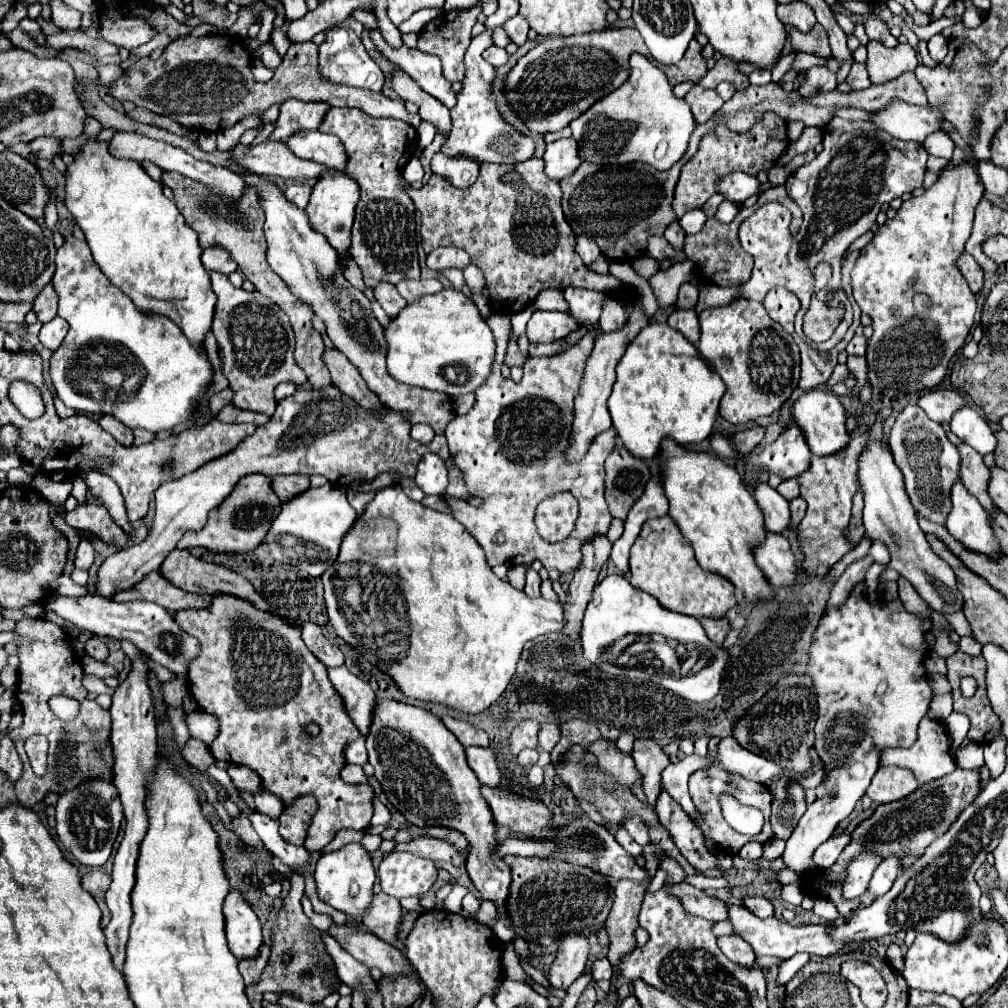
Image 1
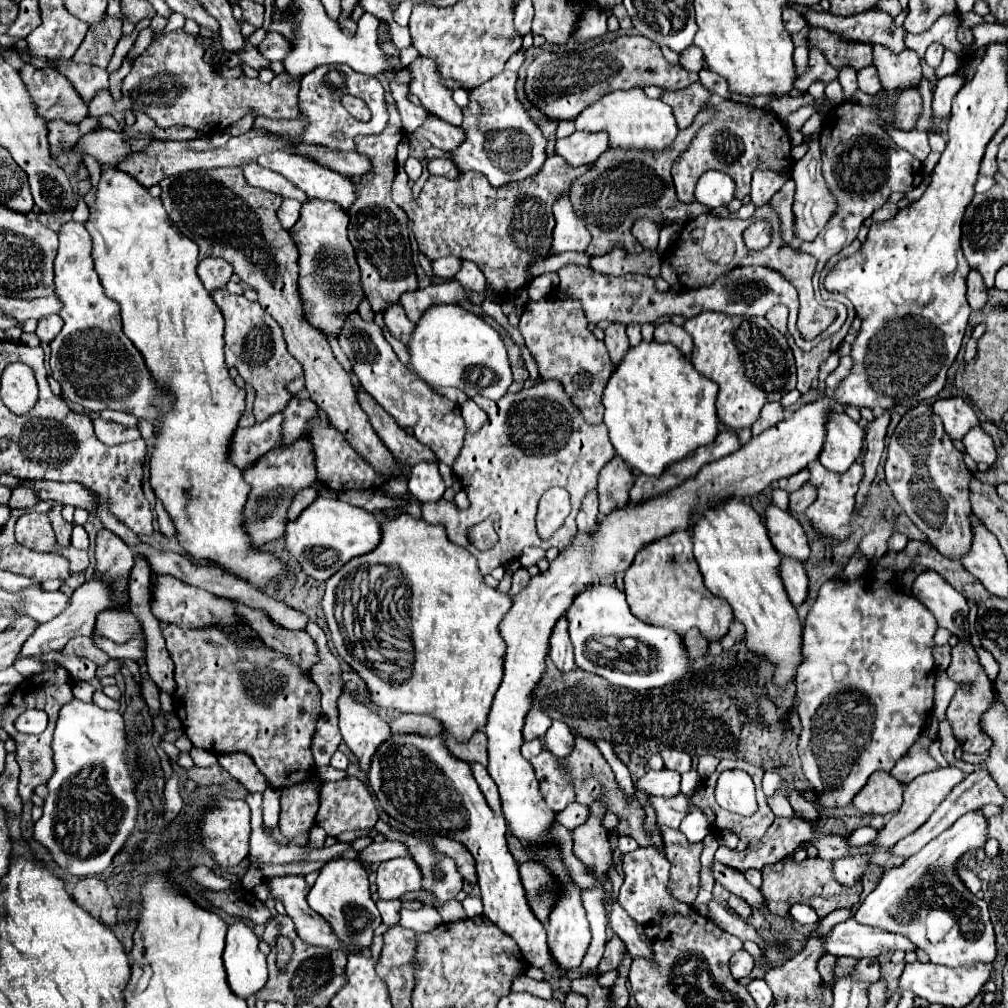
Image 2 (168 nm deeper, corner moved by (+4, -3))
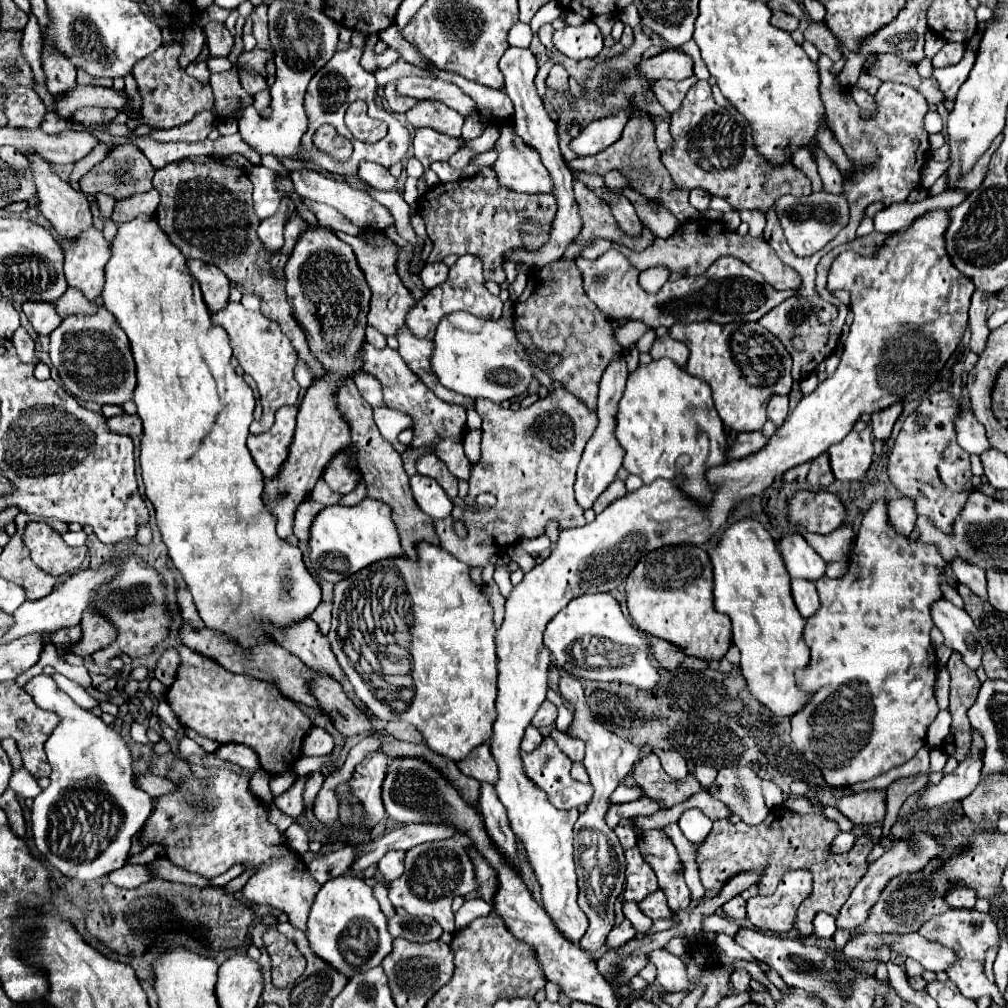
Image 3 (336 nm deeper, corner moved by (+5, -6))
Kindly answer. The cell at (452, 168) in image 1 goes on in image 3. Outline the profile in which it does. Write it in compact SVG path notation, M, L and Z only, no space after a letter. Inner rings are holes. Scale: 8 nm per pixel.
M436 161L436 163L432 163L432 165L430 165L430 169L438 175L438 179L440 179L442 183L456 181L456 179L460 179L460 177L462 177L462 175L460 175L460 171L452 169L446 161Z

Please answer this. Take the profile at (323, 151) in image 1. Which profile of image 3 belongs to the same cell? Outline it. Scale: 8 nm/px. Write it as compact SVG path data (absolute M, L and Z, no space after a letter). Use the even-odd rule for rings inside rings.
M362 161L358 165L358 177L364 179L368 185L382 189L382 191L398 191L398 181L388 173L386 167L370 161Z

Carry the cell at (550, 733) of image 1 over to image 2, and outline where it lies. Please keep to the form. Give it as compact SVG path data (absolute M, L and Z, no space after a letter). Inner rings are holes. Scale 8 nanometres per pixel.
M553 720L551 728L545 734L545 748L559 758L567 758L573 750L573 744L575 744L575 734L571 732L571 728L561 720Z

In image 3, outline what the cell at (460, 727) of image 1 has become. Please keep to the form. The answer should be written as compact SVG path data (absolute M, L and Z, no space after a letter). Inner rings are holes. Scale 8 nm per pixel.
M488 743L476 747L464 761L458 761L458 769L476 781L486 781L492 785L496 783L496 763L492 761Z

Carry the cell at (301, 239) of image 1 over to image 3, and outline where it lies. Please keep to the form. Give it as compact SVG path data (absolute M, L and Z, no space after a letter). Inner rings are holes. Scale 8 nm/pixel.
M364 341L358 357L362 359L362 371L374 375L380 381L386 407L400 411L400 413L406 413L412 419L414 436L410 445L413 448L432 447L434 453L444 461L444 465L448 467L448 471L454 477L468 481L470 461L466 459L464 449L462 449L462 437L464 437L464 431L466 431L466 409L462 405L454 405L454 403L446 403L442 399L438 399L420 381L420 377L416 377L416 373L412 373L408 369L408 365L400 357L400 353L390 349L390 347L376 349L374 345Z

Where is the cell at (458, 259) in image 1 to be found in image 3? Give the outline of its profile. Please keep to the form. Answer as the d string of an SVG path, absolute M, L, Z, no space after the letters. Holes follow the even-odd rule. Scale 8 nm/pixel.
M426 263L424 269L420 271L420 279L426 289L440 285L442 281L446 281L446 277L448 277L448 267L444 263Z

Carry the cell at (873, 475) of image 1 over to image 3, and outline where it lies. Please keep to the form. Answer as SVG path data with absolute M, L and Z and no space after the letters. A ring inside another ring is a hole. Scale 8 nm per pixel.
M938 599L932 605L932 621L942 631L944 645L962 653L964 663L976 671L982 665L982 645L970 615L948 599Z

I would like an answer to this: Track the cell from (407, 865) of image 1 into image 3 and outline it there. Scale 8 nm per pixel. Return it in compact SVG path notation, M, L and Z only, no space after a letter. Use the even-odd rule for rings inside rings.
M388 851L380 859L378 869L380 869L384 881L388 881L388 883L396 881L396 877L402 877L402 873L404 873L404 851Z

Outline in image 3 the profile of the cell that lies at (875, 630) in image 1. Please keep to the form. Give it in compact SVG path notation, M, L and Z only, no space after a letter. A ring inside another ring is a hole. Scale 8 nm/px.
M876 503L864 515L850 553L848 573L840 579L820 577L816 581L820 609L806 621L802 635L810 649L810 663L796 671L796 685L800 691L812 695L800 713L792 717L790 735L798 753L820 769L828 787L868 781L892 767L904 765L924 745L926 729L938 715L934 697L938 665L930 641L934 627L930 605L942 597L938 575L944 569L944 559L934 545L896 537L888 529L884 509L884 503Z

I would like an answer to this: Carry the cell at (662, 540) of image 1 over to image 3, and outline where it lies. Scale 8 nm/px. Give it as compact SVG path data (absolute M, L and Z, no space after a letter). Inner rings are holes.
M670 545L650 551L638 561L626 579L628 611L636 627L652 637L670 641L686 651L686 655L700 657L706 661L722 659L730 647L730 617L714 609L712 597L712 565L708 553L698 545Z

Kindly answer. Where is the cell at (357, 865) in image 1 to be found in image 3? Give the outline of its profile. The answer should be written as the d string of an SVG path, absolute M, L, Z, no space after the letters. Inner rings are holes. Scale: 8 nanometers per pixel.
M340 875L326 881L310 909L308 917L308 941L318 957L328 961L346 977L372 969L392 951L392 937L386 929L388 919L382 915L372 887L356 875Z

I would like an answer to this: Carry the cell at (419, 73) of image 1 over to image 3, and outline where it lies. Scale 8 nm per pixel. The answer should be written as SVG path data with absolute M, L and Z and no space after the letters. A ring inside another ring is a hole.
M418 101L406 113L406 119L414 127L432 127L450 137L460 137L464 125L464 117L460 113L436 101Z

